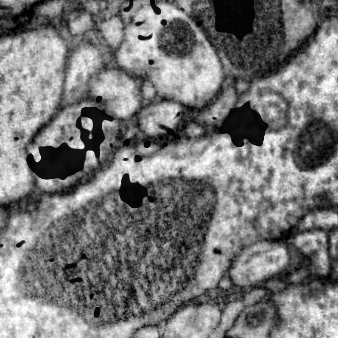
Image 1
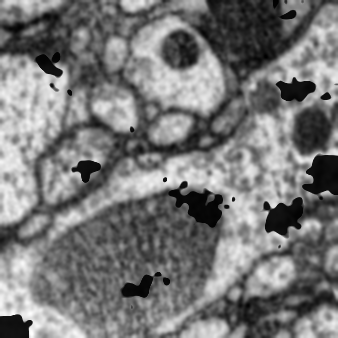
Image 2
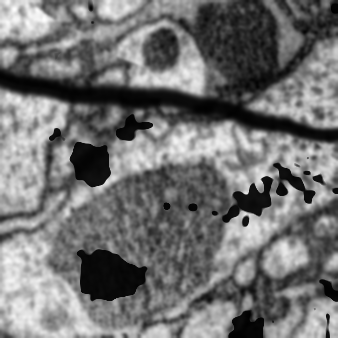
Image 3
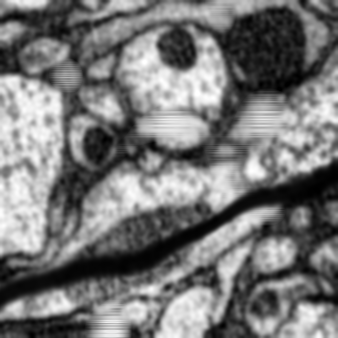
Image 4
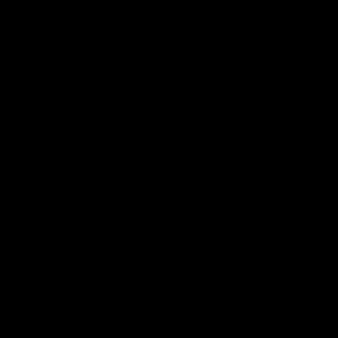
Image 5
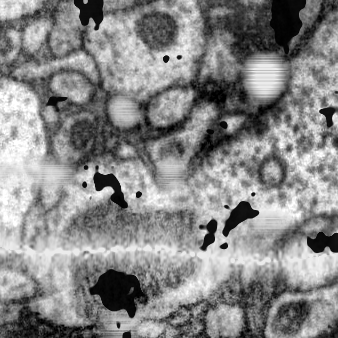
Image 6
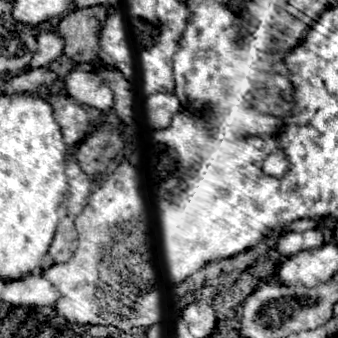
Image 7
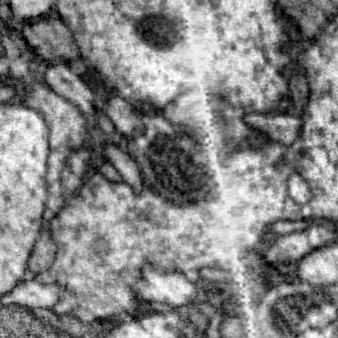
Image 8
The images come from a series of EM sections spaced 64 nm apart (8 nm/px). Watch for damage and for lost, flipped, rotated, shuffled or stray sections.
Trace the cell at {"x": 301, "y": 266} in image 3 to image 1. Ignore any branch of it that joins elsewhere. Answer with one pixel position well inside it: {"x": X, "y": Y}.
{"x": 265, "y": 260}

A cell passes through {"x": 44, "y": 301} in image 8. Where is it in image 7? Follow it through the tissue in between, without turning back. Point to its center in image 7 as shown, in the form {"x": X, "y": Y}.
{"x": 31, "y": 291}

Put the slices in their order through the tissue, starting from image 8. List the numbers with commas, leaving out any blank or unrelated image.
8, 7, 6, 4, 3, 2, 1

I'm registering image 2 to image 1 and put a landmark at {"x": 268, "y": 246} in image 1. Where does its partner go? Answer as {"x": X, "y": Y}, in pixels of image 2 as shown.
{"x": 273, "y": 259}

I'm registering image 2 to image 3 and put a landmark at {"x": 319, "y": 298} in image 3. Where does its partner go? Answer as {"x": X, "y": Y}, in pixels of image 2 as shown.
{"x": 312, "y": 319}

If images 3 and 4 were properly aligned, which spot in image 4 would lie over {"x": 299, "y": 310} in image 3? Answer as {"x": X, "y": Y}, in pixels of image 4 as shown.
{"x": 282, "y": 305}

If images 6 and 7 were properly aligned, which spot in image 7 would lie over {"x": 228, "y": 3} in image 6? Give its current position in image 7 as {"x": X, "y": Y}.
{"x": 215, "y": 11}

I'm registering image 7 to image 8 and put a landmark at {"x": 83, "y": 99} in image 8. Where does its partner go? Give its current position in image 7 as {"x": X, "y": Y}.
{"x": 98, "y": 96}

